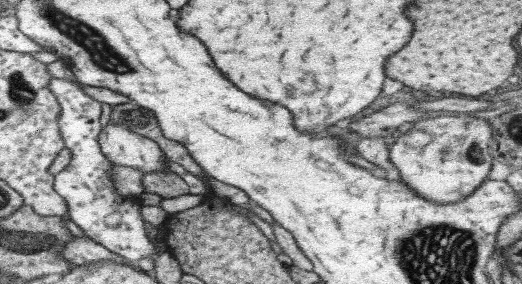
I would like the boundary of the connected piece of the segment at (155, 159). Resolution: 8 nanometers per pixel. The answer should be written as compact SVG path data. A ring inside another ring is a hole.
M111 119L98 134L101 154L113 165L135 167L146 173L165 169L165 155L157 143L136 135Z

